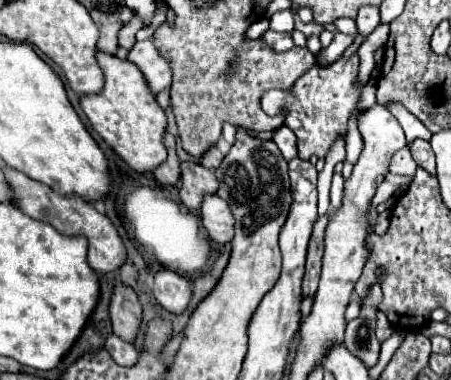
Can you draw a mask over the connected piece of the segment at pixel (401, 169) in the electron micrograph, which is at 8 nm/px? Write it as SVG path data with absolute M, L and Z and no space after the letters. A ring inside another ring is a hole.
M407 147L399 149L399 151L393 155L393 159L391 159L391 163L389 163L389 171L391 171L391 173L397 173L397 175L403 175L403 177L415 177L417 163L413 161L413 157L411 157L411 153L409 153Z

